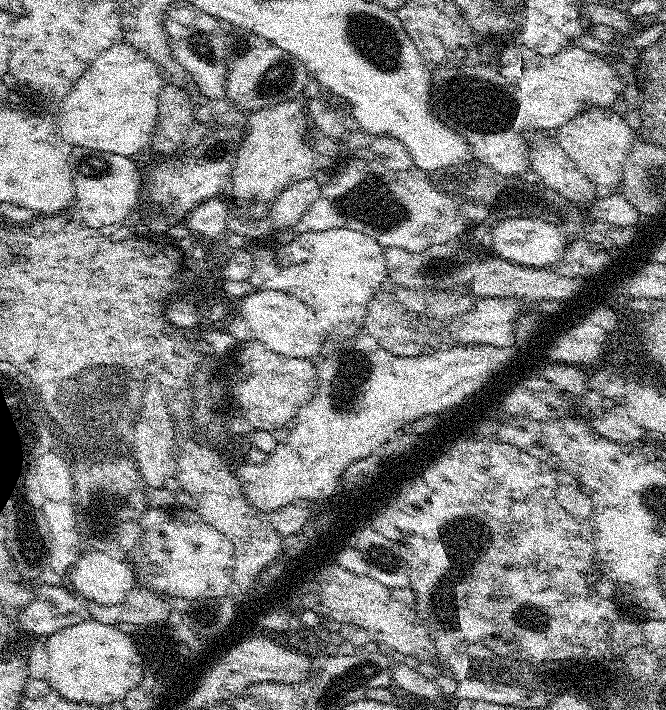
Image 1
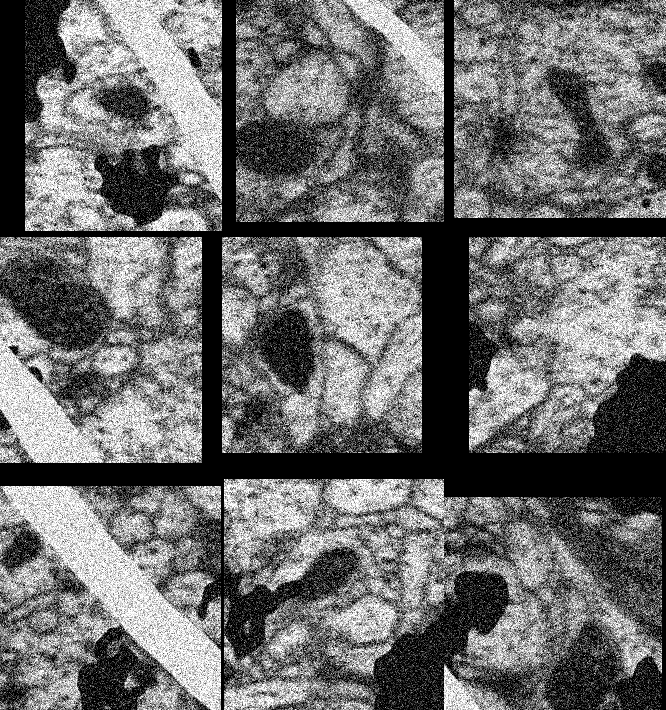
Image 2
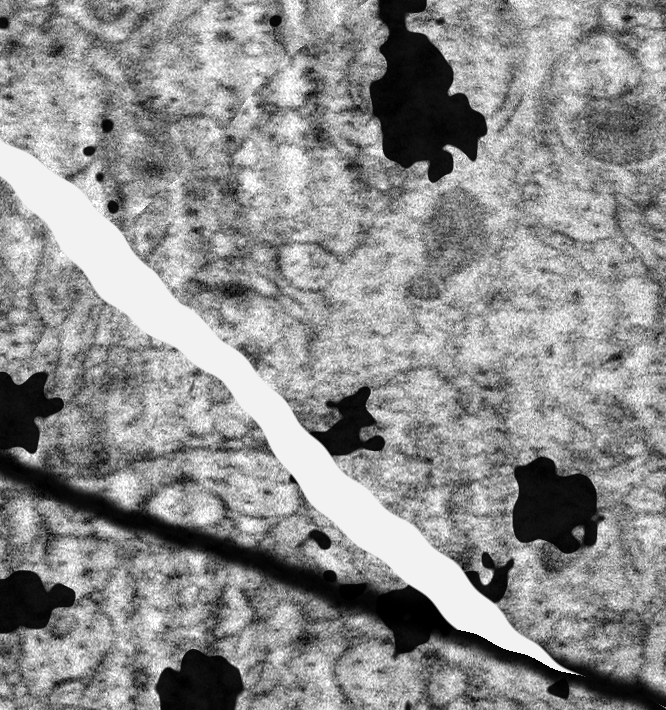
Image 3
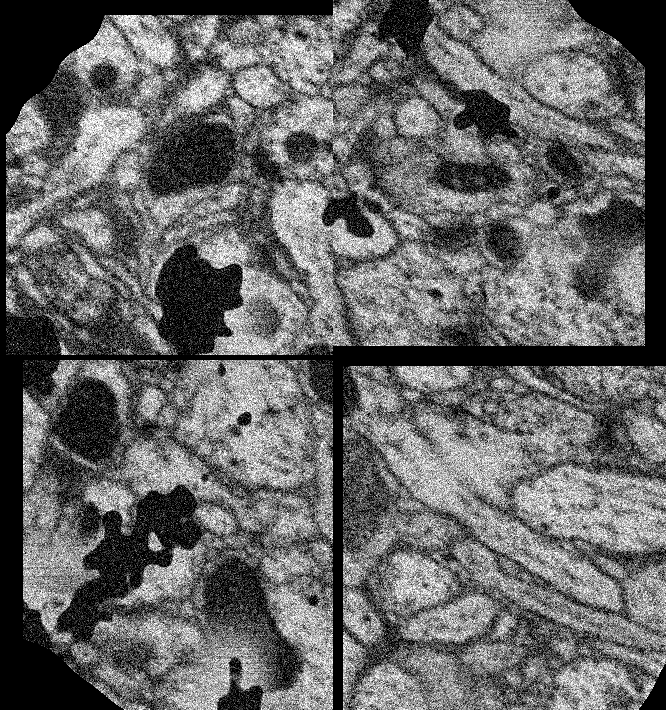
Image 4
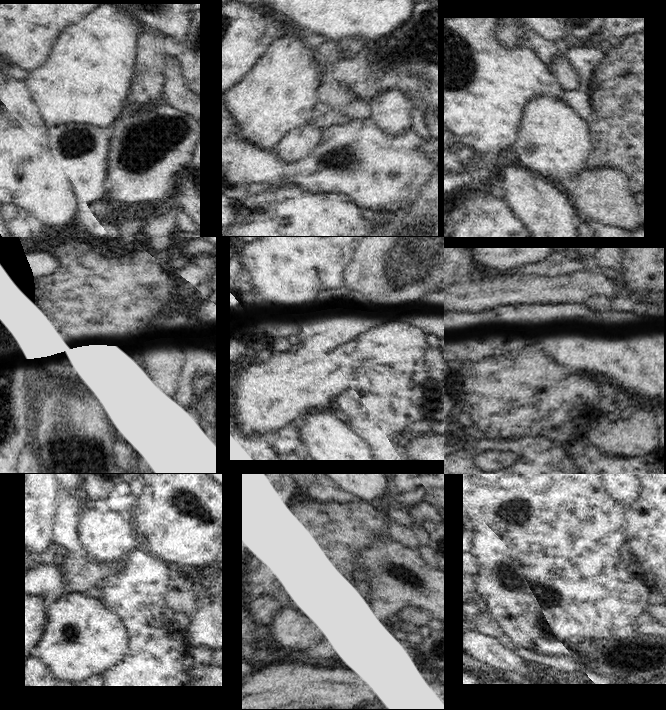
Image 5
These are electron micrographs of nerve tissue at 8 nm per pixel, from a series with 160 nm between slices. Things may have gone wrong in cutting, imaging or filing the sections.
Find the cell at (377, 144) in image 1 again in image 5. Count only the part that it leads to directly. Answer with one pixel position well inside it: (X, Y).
(393, 110)

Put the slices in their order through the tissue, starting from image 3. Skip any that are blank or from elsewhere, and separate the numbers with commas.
3, 2, 4, 5, 1

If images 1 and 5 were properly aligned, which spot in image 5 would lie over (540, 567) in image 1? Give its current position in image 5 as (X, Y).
(566, 545)

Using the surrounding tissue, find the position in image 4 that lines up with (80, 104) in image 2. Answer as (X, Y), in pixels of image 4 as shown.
(364, 405)

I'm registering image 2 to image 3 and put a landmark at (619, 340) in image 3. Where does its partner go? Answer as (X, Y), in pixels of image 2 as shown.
(530, 344)

